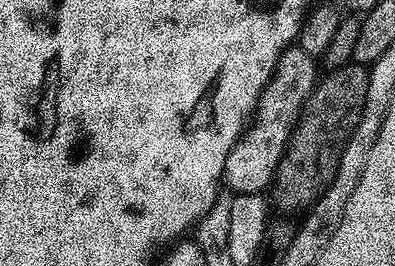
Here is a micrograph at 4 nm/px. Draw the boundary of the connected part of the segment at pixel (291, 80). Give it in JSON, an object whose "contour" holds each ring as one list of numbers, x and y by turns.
{"contour":[[290,46,279,58,277,69,273,77,263,90,257,103,257,111,237,140,237,145,229,151,225,163,223,177,230,193,242,196,243,194,261,194,273,183,273,175,277,172,279,162,285,157,285,148,293,131,297,129,297,122,301,118,301,110,309,101,309,96,319,83,317,76,318,61,307,50,299,46]]}

